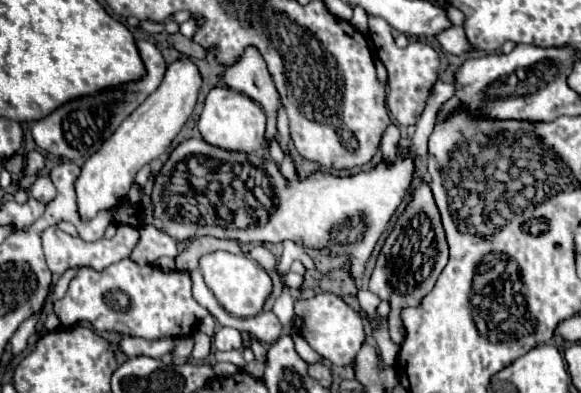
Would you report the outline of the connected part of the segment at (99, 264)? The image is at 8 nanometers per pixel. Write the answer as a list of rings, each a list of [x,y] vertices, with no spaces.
[[[57,225],[43,231],[45,259],[47,259],[51,273],[57,273],[57,275],[63,275],[65,271],[75,269],[75,267],[91,267],[95,271],[103,271],[105,267],[129,257],[137,241],[139,241],[139,231],[135,227],[129,227],[129,225],[117,227],[117,233],[113,239],[99,239],[95,243],[85,243],[81,237],[71,237],[71,235],[63,233]]]

